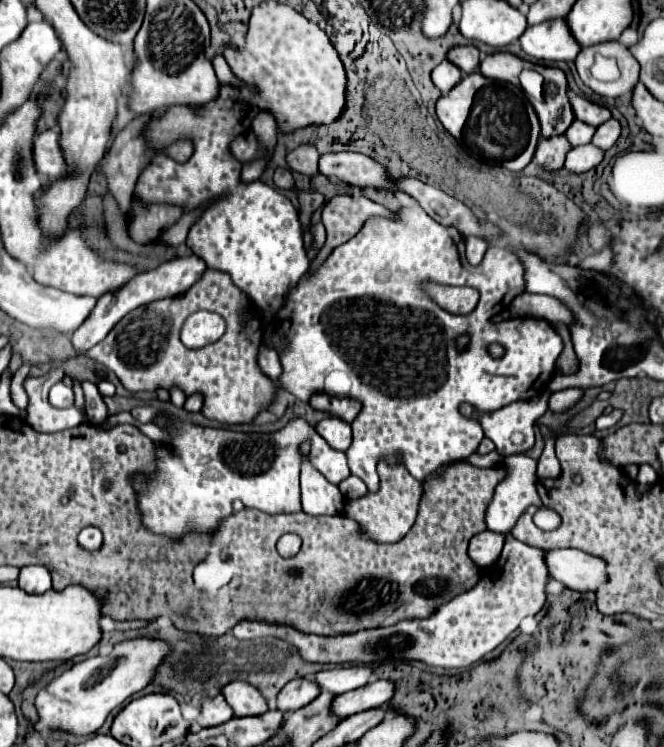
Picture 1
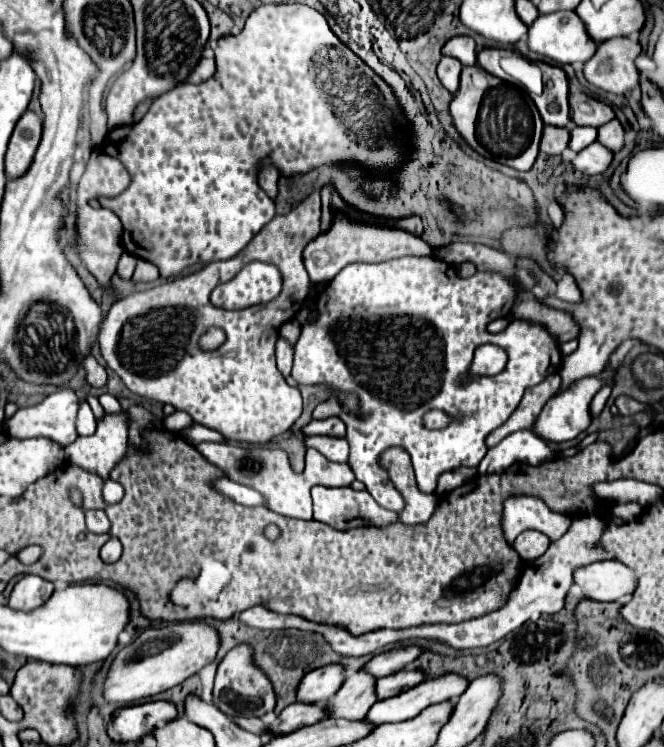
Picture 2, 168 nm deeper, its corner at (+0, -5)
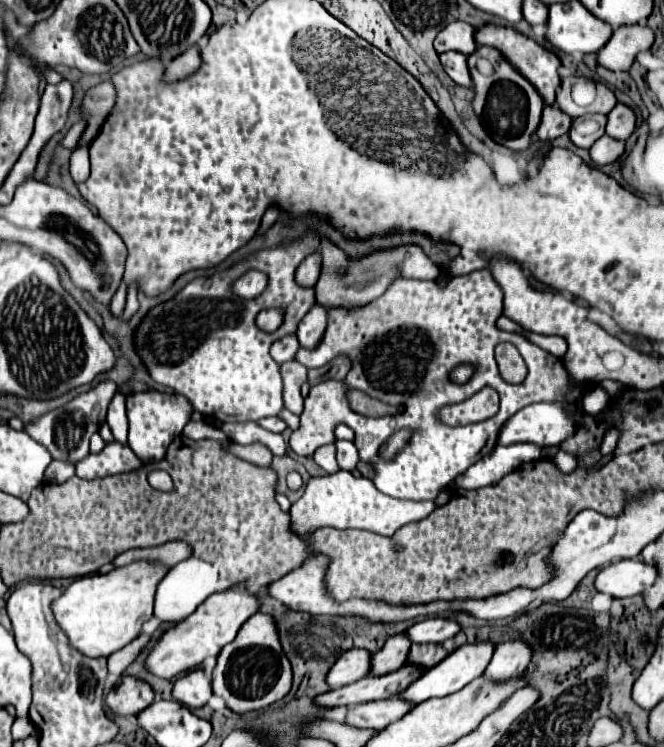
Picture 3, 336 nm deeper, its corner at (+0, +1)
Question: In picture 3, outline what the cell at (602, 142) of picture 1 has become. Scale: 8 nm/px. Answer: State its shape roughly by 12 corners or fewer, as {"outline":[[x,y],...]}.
{"outline":[[625,104],[609,112],[607,134],[627,140],[635,130],[635,112]]}

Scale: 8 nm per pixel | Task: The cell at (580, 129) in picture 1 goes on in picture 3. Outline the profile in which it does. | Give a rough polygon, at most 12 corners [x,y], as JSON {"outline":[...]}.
{"outline":[[605,114],[573,120],[569,136],[575,146],[591,148],[605,134]]}

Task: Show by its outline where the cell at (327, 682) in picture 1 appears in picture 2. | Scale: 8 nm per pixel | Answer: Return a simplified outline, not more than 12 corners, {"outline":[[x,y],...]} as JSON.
{"outline":[[421,648],[373,656],[361,670],[375,678],[413,664]]}

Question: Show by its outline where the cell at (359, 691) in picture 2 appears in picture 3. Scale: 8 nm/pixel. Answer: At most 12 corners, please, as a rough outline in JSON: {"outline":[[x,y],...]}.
{"outline":[[407,632],[391,636],[377,654],[369,676],[387,674],[407,662]]}

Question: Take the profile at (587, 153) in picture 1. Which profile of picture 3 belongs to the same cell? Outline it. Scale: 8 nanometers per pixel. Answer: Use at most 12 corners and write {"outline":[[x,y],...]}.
{"outline":[[605,134],[593,144],[597,166],[611,164],[625,152],[625,142]]}

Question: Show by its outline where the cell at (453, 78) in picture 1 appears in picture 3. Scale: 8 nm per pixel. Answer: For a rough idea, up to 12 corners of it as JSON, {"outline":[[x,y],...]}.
{"outline":[[441,54],[441,64],[459,86],[473,86],[465,54]]}

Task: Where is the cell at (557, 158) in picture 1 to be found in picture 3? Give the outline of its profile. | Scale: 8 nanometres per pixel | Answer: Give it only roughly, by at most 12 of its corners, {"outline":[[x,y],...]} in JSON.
{"outline":[[545,106],[537,128],[541,140],[567,134],[571,118]]}

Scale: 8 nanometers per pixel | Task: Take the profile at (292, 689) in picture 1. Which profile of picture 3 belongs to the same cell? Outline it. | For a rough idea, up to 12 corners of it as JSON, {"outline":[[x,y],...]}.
{"outline":[[369,650],[341,654],[327,674],[331,688],[365,678],[371,670]]}

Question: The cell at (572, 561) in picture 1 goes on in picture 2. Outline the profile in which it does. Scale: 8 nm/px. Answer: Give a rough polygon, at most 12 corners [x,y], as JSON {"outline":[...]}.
{"outline":[[615,560],[575,568],[585,598],[625,600],[637,574]]}

